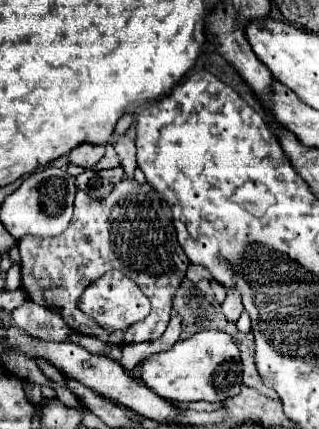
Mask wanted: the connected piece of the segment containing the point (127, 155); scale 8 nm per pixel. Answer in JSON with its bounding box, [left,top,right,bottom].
[110,134,136,178]

